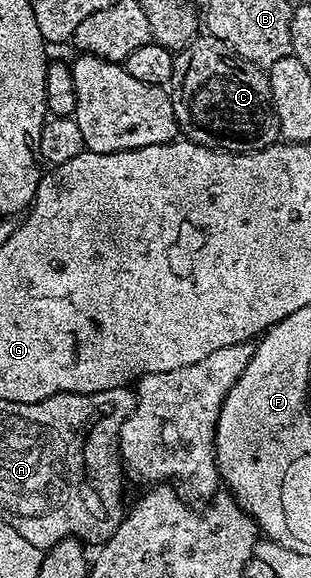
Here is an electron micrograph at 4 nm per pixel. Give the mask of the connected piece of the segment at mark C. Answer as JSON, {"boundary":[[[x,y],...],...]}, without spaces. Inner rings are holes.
{"boundary":[[[198,34],[186,48],[174,55],[167,91],[173,103],[180,135],[192,144],[201,144],[204,148],[219,152],[258,152],[281,140],[268,71],[235,54],[235,50],[231,50],[231,46],[219,38]]]}

